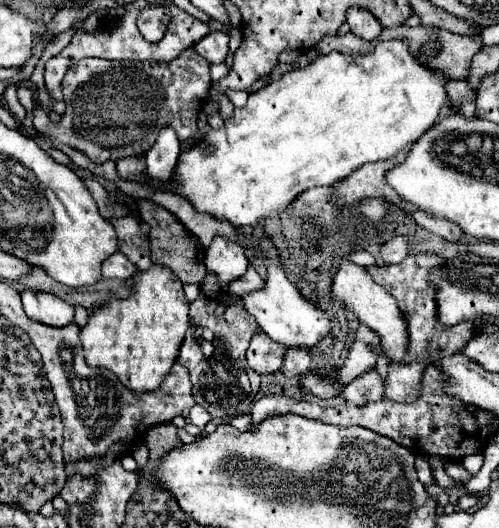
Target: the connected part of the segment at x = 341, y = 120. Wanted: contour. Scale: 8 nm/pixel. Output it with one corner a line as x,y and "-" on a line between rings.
390,40
390,42
380,42
376,46
374,52
370,52
368,56
346,56
346,54
340,54
340,52
330,52
326,56
320,56
316,58
312,64
308,64
306,68
296,68
288,74
284,74
280,80
274,80
272,84
260,88
258,92
252,92
248,96
248,102
244,108
234,108
232,116
224,118
224,126
226,128
220,128
220,130
208,130
200,142
196,146
192,146
190,150
186,152
180,152
180,158
178,158
178,164
176,164
176,170
174,170
174,176
172,176
172,184
168,186
174,186
174,192
182,198
186,198
192,208
196,208
196,212
204,212
204,214
210,214
214,218
224,218
228,220
230,224
234,226
252,226
252,224
258,224
260,220
266,220
266,218
274,218
282,212
286,212
292,204
292,200
296,200
296,196
300,196
300,192
306,192
308,188
314,188
314,186
330,186
334,184
336,180
344,180
346,176
350,176
356,168
368,164
368,162
378,162
378,160
388,160
392,158
398,150
404,150
408,144
416,142
428,128
430,124
434,122
434,118
438,116
440,108
444,106
446,102
446,90
444,90
444,84
448,80
438,74
438,72
432,72
428,70
426,66
418,64
414,60
414,56
408,52
408,46
406,42
402,40

